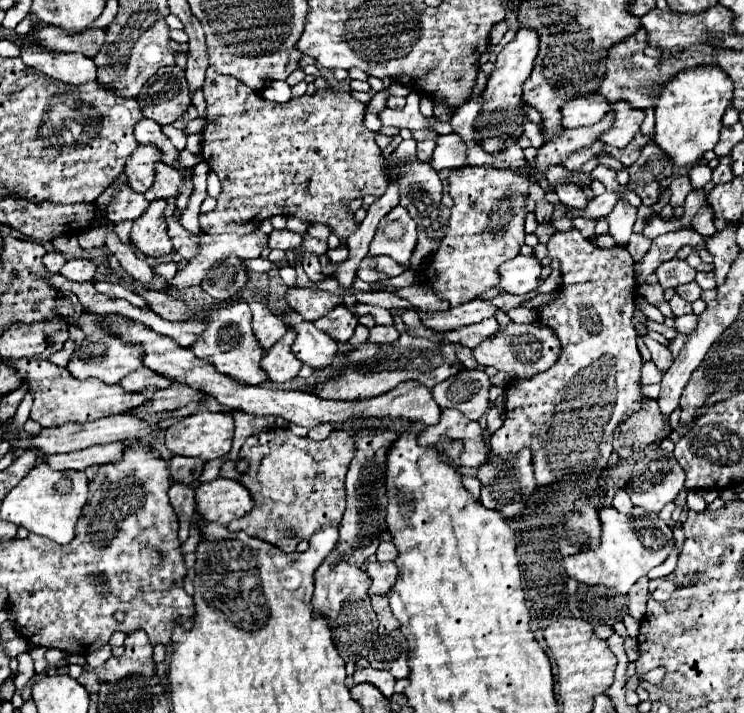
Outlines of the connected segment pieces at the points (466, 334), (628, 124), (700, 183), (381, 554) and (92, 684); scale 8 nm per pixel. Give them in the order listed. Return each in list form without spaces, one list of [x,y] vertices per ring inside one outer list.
[[[488,318],[470,326],[462,326],[460,330],[450,330],[444,334],[446,342],[460,342],[462,346],[474,348],[478,346],[484,338],[490,338],[492,334],[496,334],[500,330],[500,324],[496,322],[496,318]]]
[[[620,100],[614,104],[614,112],[616,112],[614,128],[608,130],[606,134],[602,134],[600,140],[608,146],[624,148],[634,138],[634,134],[640,130],[640,124],[644,120],[644,110],[638,110],[638,108],[630,106],[630,102]]]
[[[703,164],[693,166],[688,177],[690,178],[693,189],[700,190],[711,180],[713,170]]]
[[[380,542],[378,550],[376,550],[378,562],[388,562],[388,560],[394,560],[396,556],[398,556],[398,552],[394,550],[394,544],[392,542]]]
[[[84,670],[82,674],[80,674],[80,678],[78,678],[78,682],[90,692],[90,694],[94,694],[94,692],[98,692],[98,688],[100,688],[100,680],[98,680],[98,676],[96,676],[96,672],[88,672],[88,670]]]

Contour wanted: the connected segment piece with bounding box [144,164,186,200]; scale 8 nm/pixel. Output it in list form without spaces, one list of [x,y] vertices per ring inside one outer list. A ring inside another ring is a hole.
[[[158,166],[156,170],[156,180],[154,184],[146,190],[146,200],[154,200],[154,198],[164,198],[164,196],[178,196],[176,188],[182,188],[186,182],[184,174],[172,166]]]

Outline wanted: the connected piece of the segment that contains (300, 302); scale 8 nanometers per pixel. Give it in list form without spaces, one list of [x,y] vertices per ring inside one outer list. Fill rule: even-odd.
[[[288,288],[286,300],[292,310],[296,310],[304,320],[310,322],[318,320],[322,314],[326,314],[326,310],[342,304],[340,296],[318,288]]]

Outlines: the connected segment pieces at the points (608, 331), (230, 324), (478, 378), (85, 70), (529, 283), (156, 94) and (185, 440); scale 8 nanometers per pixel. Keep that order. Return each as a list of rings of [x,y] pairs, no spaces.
[[[576,228],[568,232],[556,232],[546,246],[548,256],[560,260],[564,282],[558,298],[552,304],[538,308],[538,312],[540,322],[550,326],[562,340],[562,356],[550,370],[536,374],[534,378],[508,384],[504,426],[490,436],[490,460],[510,458],[524,448],[532,450],[536,486],[548,486],[566,474],[590,474],[602,470],[612,454],[614,430],[634,412],[638,412],[646,400],[646,396],[640,392],[642,356],[636,348],[636,326],[632,322],[636,312],[636,280],[632,268],[634,258],[622,246],[596,246]]]
[[[238,302],[230,308],[216,310],[208,316],[208,328],[202,332],[202,336],[192,344],[192,352],[198,358],[208,360],[216,366],[222,374],[228,374],[232,378],[238,378],[240,382],[250,384],[262,384],[268,380],[266,372],[260,368],[260,360],[264,356],[264,348],[258,344],[254,330],[252,330],[252,314],[246,302]]]
[[[462,368],[456,376],[432,388],[440,408],[456,408],[466,418],[478,420],[488,410],[488,392],[492,388],[484,370]]]
[[[22,48],[22,62],[42,74],[66,82],[66,84],[86,84],[96,80],[96,64],[84,54],[58,54],[58,52],[38,52],[36,48]]]
[[[518,256],[512,258],[510,262],[506,262],[506,266],[502,266],[502,284],[498,284],[498,288],[502,288],[504,292],[510,294],[528,294],[532,290],[536,290],[542,282],[542,264],[536,256]]]
[[[180,66],[160,68],[138,94],[140,110],[160,126],[178,120],[190,106],[186,72]]]
[[[198,412],[194,416],[186,416],[180,422],[172,424],[166,430],[166,446],[172,454],[180,456],[196,456],[202,460],[214,460],[222,458],[232,448],[232,436],[234,436],[234,418],[226,412]]]

